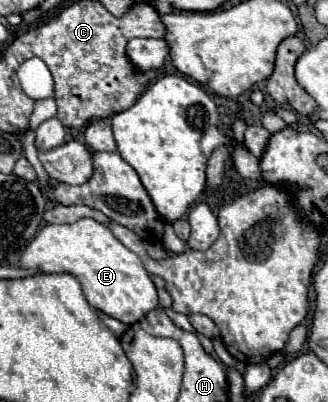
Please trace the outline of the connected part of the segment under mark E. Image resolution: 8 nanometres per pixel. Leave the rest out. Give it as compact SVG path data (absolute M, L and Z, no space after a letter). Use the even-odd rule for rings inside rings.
M79 219L71 225L45 225L35 235L35 239L25 247L19 265L23 269L37 269L43 273L69 273L69 275L77 277L89 305L125 325L133 325L133 323L141 321L149 311L153 311L159 305L157 289L155 289L153 281L149 279L149 273L145 271L141 259L133 251L129 251L119 239L115 239L107 227L103 227L101 223L97 223L93 219Z

